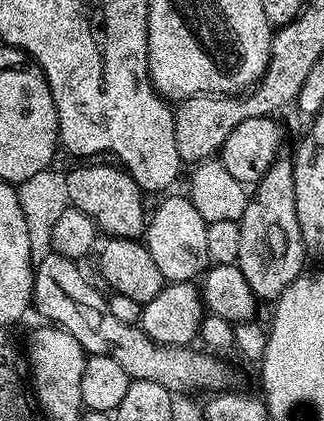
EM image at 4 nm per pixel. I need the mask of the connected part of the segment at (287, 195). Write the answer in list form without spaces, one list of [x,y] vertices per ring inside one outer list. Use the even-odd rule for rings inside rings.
[[[281,154],[261,181],[252,185],[249,201],[239,221],[236,265],[243,270],[243,278],[247,278],[247,286],[251,286],[258,301],[265,302],[274,299],[273,284],[284,286],[291,283],[294,276],[302,275],[304,264],[307,264],[307,253],[299,230],[299,214],[295,214],[293,161],[288,155]]]

